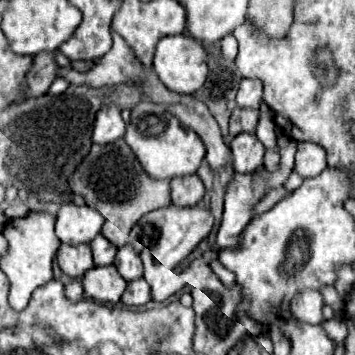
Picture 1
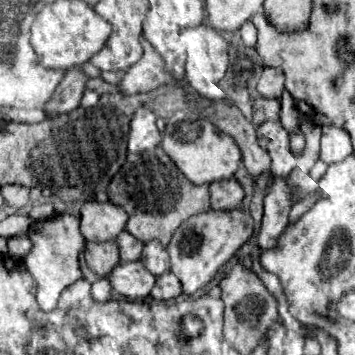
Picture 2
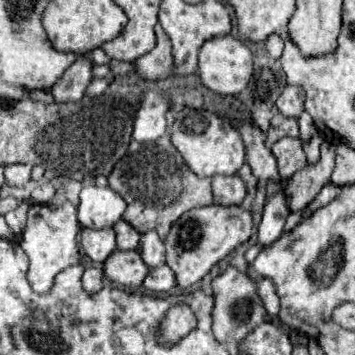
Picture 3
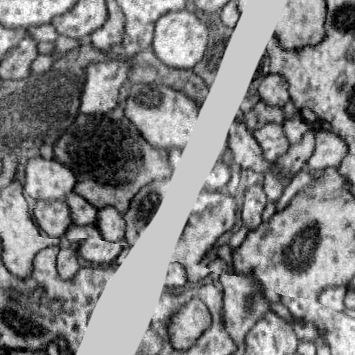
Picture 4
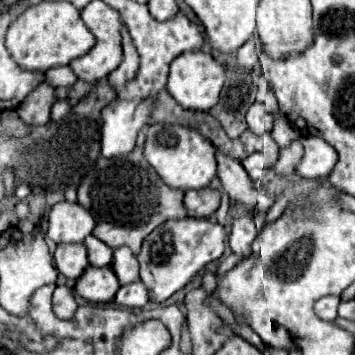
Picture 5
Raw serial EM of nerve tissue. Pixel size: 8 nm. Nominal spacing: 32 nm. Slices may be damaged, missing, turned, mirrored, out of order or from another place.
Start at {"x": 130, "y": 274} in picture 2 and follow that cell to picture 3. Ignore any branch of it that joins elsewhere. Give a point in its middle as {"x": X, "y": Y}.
{"x": 125, "y": 269}

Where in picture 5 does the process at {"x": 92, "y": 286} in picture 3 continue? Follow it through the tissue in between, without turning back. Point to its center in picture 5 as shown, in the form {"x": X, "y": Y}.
{"x": 64, "y": 306}

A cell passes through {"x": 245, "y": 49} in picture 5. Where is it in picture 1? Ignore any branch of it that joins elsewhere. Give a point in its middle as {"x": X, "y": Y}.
{"x": 229, "y": 47}

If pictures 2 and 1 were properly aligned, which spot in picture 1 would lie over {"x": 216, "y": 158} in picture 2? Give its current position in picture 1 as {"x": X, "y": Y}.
{"x": 180, "y": 153}

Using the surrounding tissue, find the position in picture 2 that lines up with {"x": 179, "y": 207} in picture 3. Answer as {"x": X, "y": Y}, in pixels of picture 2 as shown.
{"x": 180, "y": 214}

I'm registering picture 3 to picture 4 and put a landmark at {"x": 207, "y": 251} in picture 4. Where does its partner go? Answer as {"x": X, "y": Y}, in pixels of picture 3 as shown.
{"x": 219, "y": 262}

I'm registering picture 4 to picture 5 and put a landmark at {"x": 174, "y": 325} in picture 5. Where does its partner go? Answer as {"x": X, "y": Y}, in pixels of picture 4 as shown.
{"x": 212, "y": 304}

